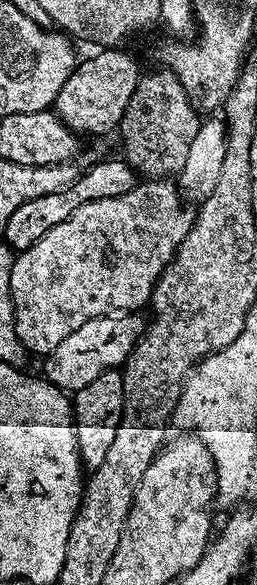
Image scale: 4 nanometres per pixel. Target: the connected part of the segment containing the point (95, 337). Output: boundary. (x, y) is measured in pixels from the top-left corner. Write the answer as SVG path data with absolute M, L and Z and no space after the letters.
M134 311L93 318L85 322L85 326L73 330L73 334L69 334L69 338L65 338L65 342L61 342L57 350L49 353L45 360L45 378L68 394L80 392L82 388L89 386L89 382L93 382L93 378L105 374L105 370L118 369L126 364L144 331L145 320Z

